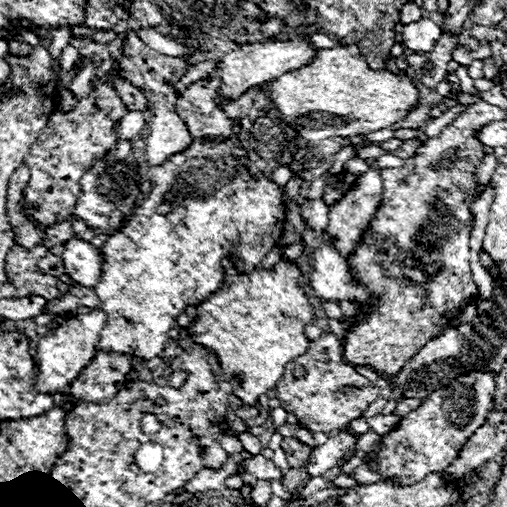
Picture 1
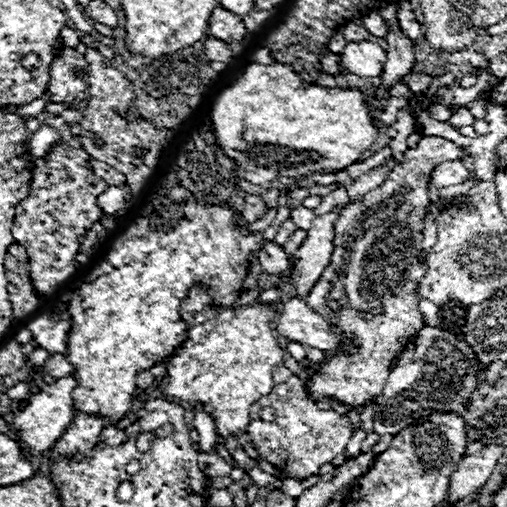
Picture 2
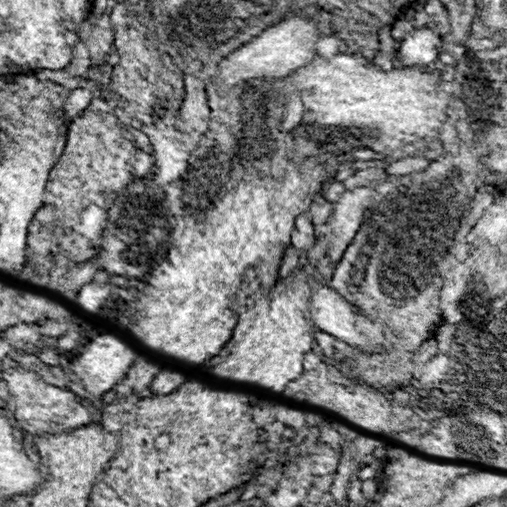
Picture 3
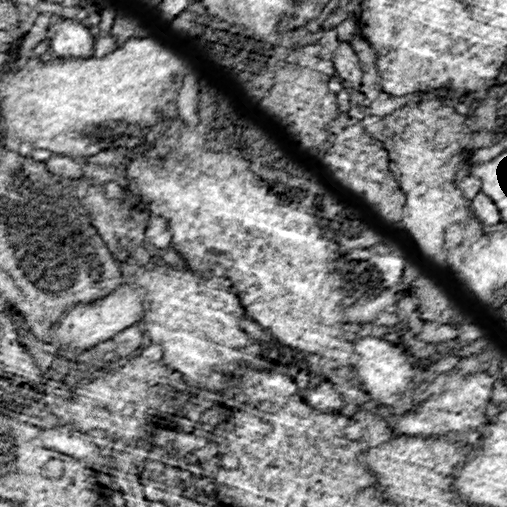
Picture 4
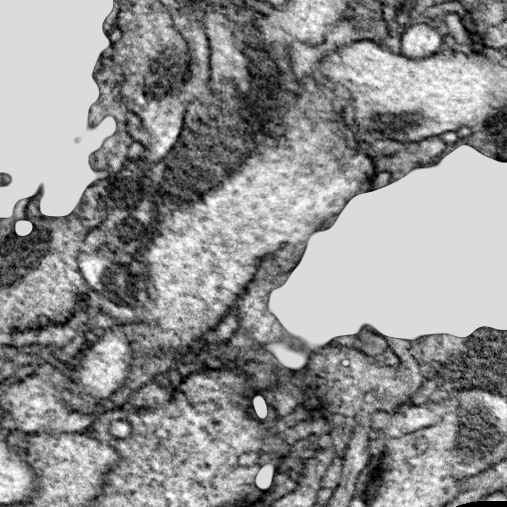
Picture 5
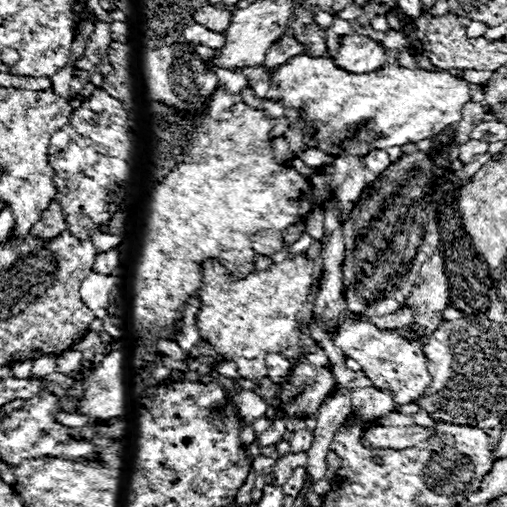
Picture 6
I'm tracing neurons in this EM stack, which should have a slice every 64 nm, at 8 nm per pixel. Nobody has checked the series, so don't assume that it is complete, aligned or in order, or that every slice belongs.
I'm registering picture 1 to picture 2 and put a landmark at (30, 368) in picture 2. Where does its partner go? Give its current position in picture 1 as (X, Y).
(66, 297)

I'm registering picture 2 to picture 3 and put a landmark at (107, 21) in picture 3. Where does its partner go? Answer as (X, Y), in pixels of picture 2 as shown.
(79, 59)

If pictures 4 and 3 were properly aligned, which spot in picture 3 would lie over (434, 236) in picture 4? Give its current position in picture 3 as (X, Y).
(16, 210)

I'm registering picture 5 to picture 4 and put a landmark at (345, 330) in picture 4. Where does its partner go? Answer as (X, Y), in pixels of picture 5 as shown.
(136, 330)

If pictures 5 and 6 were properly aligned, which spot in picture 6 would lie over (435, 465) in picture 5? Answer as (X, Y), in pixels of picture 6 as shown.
(402, 488)

